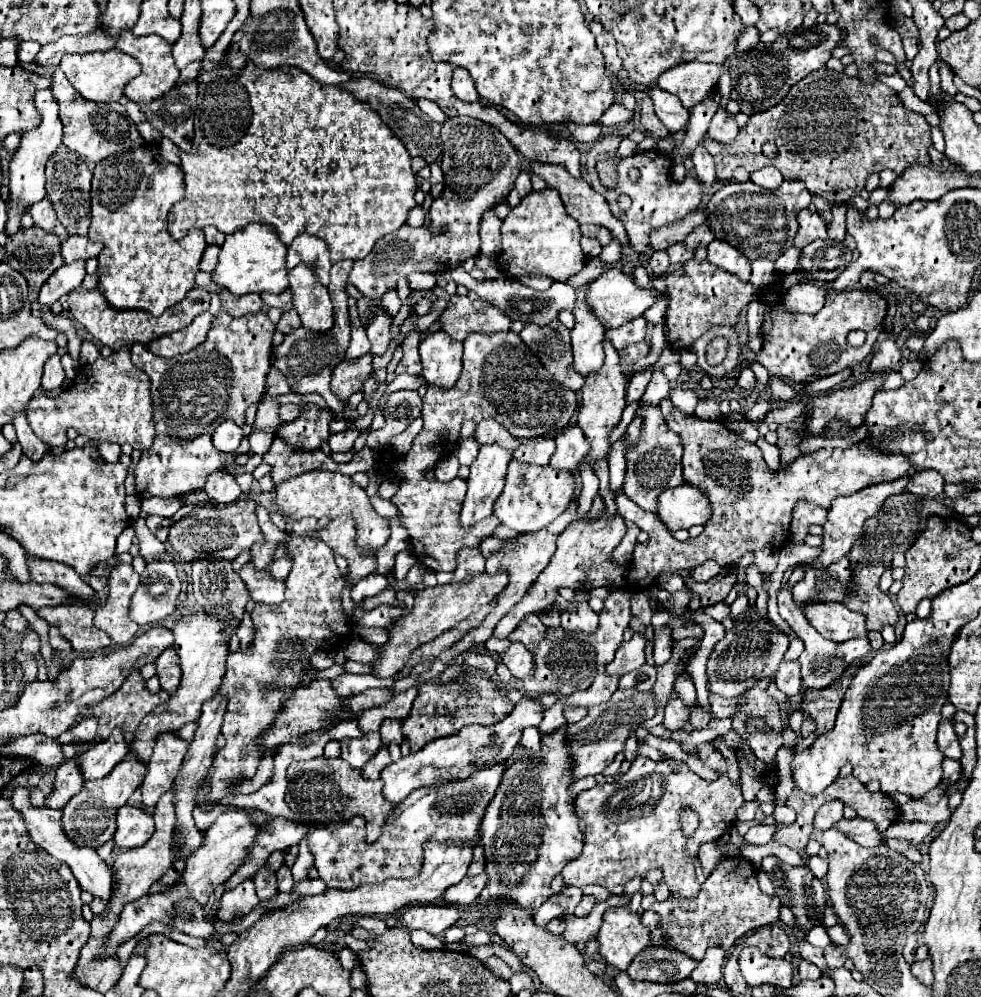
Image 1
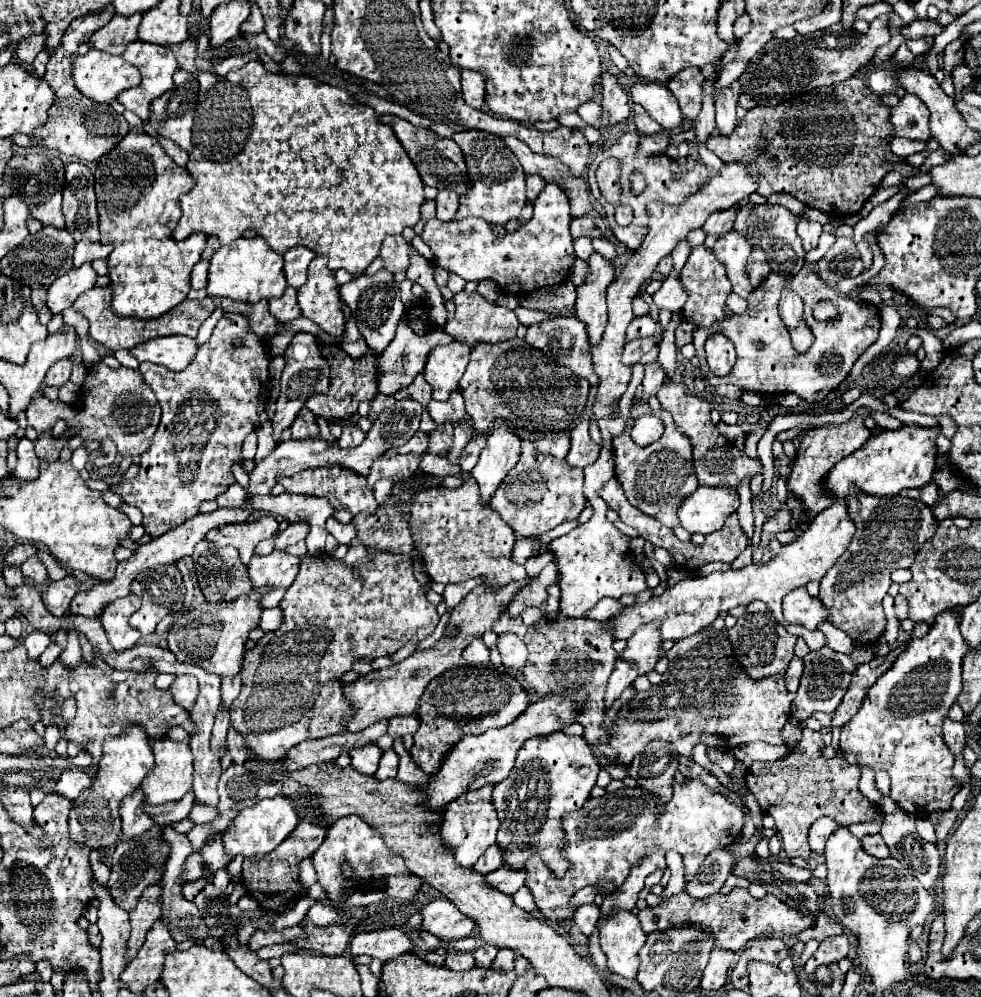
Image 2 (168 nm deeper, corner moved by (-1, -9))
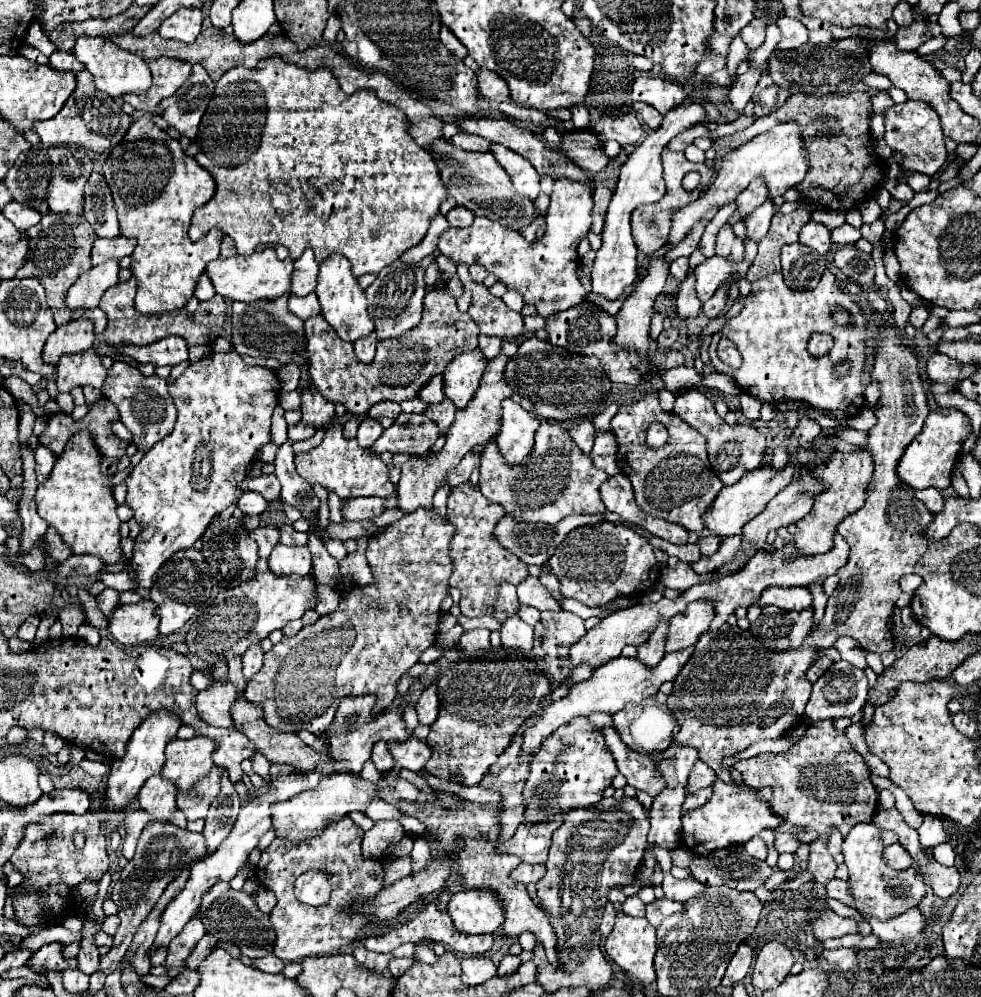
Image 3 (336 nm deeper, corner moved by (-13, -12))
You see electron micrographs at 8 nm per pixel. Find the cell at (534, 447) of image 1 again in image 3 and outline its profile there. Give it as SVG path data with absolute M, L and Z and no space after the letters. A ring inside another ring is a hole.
M582 422L576 428L570 428L568 432L570 432L570 438L574 440L574 444L584 454L592 452L592 444L594 444L594 426L592 426L592 422Z

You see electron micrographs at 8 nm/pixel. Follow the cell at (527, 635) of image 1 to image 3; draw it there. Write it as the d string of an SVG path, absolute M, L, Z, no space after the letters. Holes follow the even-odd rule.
M502 584L498 590L498 606L496 606L496 618L498 622L504 622L510 614L518 614L520 602L516 598L516 588L510 584Z

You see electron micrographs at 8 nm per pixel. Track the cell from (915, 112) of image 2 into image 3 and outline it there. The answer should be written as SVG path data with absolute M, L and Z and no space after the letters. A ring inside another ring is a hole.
M907 100L904 103L894 104L886 112L884 124L886 124L886 134L884 134L886 144L892 150L904 154L902 162L896 162L894 158L886 160L886 176L888 178L898 178L906 170L934 176L946 164L948 154L944 148L944 136L942 136L942 128L938 122L938 114L934 114L934 110L927 103Z

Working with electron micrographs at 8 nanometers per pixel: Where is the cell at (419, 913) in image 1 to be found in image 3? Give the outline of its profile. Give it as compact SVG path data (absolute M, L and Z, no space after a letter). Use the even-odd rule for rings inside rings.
M464 890L452 894L448 902L448 914L454 922L454 928L462 934L494 934L502 926L500 902L494 898L494 894L486 894L486 890Z

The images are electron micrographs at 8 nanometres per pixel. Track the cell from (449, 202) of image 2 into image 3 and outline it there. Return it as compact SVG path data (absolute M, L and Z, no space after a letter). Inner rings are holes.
M456 206L452 208L448 214L446 214L446 220L450 222L450 226L456 226L456 228L466 228L470 226L470 222L474 220L474 214L464 208L464 206Z

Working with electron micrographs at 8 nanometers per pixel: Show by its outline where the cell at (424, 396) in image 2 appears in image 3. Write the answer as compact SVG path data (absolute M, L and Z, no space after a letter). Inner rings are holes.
M444 398L440 404L430 404L430 406L424 410L424 414L426 414L430 420L434 420L440 430L446 430L446 428L452 424L452 420L454 420L456 406L454 406L454 402L450 402L450 398Z

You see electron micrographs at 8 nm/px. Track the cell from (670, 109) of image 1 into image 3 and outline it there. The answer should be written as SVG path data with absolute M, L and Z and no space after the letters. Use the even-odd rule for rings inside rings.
M638 76L632 84L632 100L650 104L664 116L686 100L686 92L680 84L676 84L672 80L666 80L660 76L656 76L656 78Z

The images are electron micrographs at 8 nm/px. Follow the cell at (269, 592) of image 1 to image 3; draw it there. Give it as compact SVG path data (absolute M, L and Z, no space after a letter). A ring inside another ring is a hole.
M278 544L268 558L268 566L278 576L300 574L306 578L312 574L312 556L308 548Z

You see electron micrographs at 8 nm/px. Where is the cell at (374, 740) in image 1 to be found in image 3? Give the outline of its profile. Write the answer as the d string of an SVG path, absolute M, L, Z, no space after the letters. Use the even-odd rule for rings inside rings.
M382 740L374 744L374 748L372 748L372 760L374 760L378 772L388 772L388 770L394 768L394 762L392 762L392 758L388 754L386 742L382 742Z

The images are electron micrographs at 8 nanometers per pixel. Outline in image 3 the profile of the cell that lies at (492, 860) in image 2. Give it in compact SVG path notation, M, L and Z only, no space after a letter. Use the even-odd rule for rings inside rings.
M554 818L544 824L520 824L516 834L498 846L500 854L518 856L526 864L544 864L550 848L550 840L554 830L562 824L562 818Z

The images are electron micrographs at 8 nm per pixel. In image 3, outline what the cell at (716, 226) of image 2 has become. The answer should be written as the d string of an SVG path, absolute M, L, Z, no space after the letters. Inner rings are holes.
M758 178L758 180L750 182L750 186L736 198L736 210L746 218L750 212L754 212L766 200L768 200L766 184Z

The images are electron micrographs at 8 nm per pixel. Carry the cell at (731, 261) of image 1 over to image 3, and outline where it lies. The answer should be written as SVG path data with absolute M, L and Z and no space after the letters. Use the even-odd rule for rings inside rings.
M770 198L762 206L758 206L758 210L754 210L754 214L750 214L750 218L746 218L746 240L760 242L768 234L770 218L774 216L774 212L776 212L776 208Z

